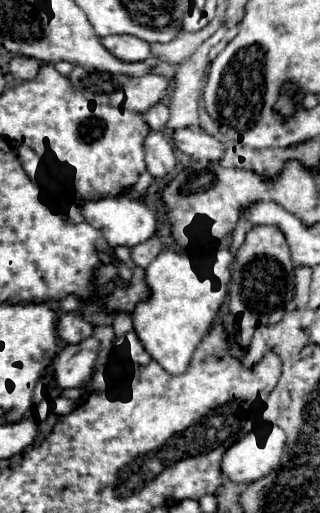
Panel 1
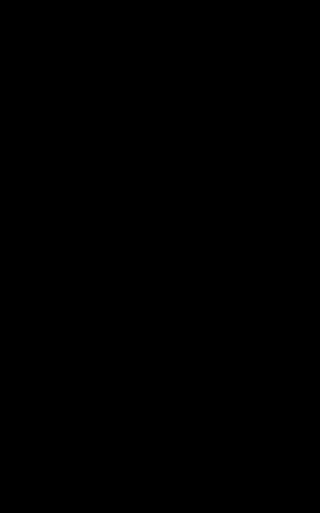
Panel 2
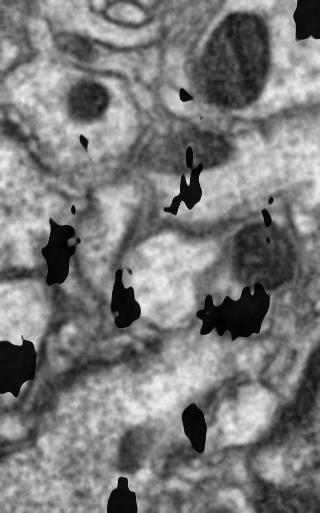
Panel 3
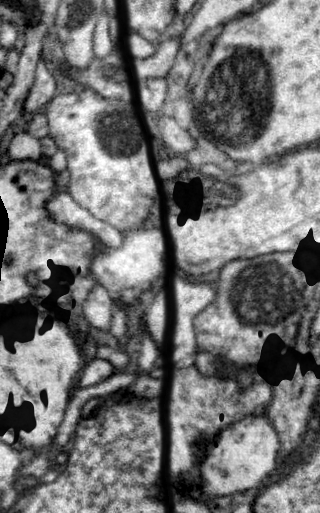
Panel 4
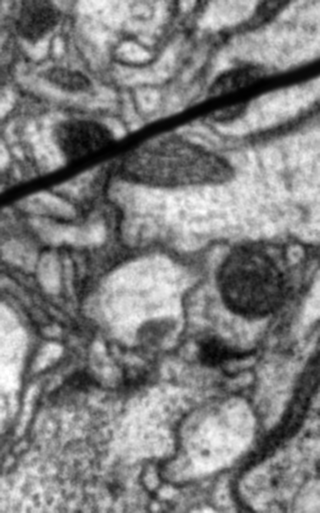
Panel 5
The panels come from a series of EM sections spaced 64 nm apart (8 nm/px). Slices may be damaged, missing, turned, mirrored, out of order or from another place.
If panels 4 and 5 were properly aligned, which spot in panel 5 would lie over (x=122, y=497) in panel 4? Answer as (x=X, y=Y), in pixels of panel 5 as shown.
(x=81, y=492)

